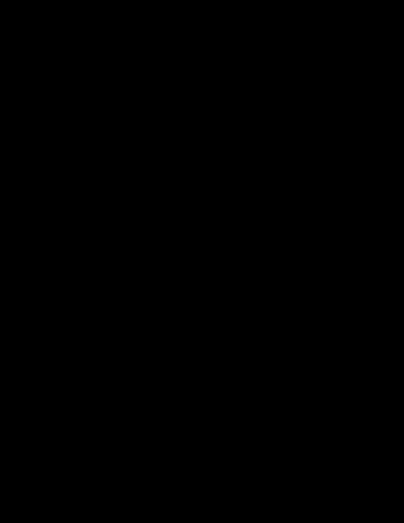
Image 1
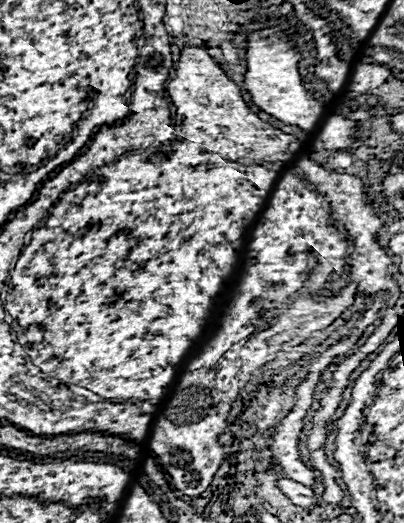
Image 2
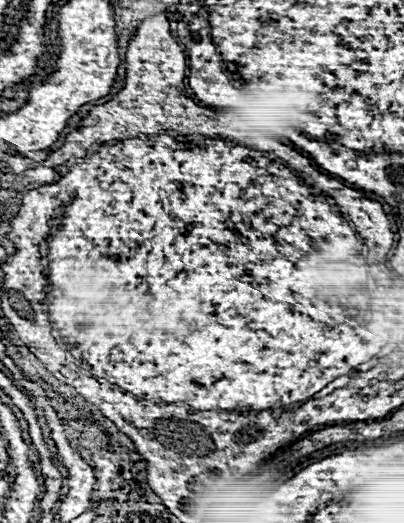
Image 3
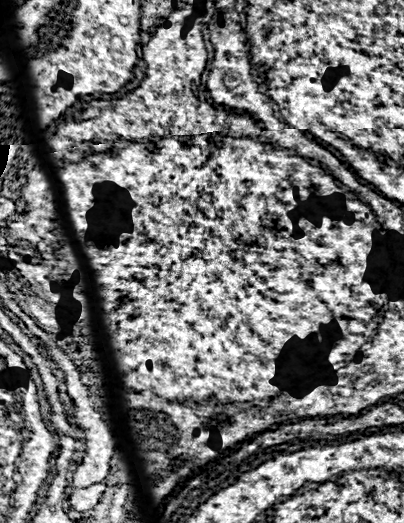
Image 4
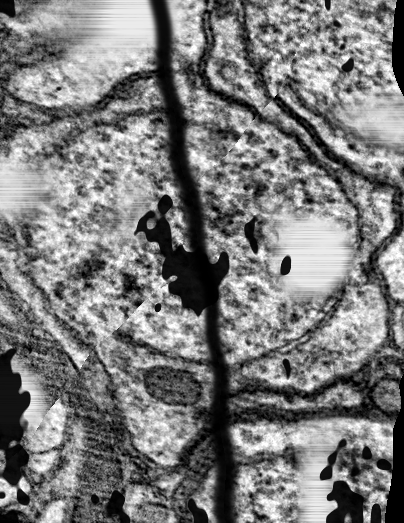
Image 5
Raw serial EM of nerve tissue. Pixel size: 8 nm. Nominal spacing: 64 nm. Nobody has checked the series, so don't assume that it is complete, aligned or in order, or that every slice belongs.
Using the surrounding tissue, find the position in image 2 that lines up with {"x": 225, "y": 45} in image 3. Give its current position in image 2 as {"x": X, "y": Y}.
{"x": 126, "y": 72}

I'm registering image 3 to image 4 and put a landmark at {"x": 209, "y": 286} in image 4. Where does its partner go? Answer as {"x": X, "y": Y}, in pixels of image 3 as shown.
{"x": 227, "y": 291}

